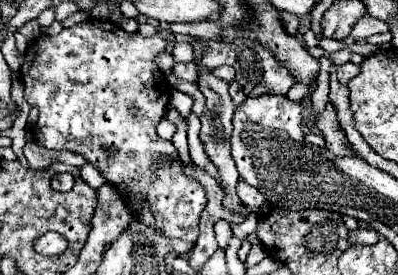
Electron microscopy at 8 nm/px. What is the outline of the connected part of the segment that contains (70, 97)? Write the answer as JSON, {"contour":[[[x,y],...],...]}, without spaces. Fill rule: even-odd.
{"contour":[[[89,19],[89,21],[77,23],[77,25],[69,27],[69,29],[63,29],[59,35],[41,35],[39,39],[35,39],[29,45],[27,53],[25,53],[25,63],[21,67],[21,79],[23,79],[23,85],[25,85],[25,101],[31,107],[39,109],[39,121],[33,127],[33,139],[35,139],[35,143],[39,143],[41,147],[47,147],[47,149],[65,149],[65,151],[73,151],[73,153],[83,155],[89,163],[93,163],[99,169],[99,173],[105,177],[105,181],[109,185],[113,185],[115,191],[127,201],[127,207],[129,207],[133,219],[145,223],[151,229],[161,231],[165,237],[183,239],[183,241],[193,243],[193,241],[197,241],[197,235],[199,235],[199,229],[197,229],[197,225],[199,225],[199,213],[207,205],[207,195],[205,195],[205,187],[201,183],[195,183],[195,179],[191,179],[191,177],[187,177],[183,173],[183,163],[179,161],[179,155],[177,155],[177,149],[173,147],[173,143],[171,141],[163,141],[157,135],[157,123],[167,113],[169,99],[171,99],[171,87],[169,87],[169,83],[165,79],[165,73],[157,67],[157,57],[163,51],[167,51],[167,39],[161,33],[155,33],[153,37],[143,37],[139,33],[127,33],[127,31],[123,31],[115,23]],[[161,157],[165,157],[169,161],[167,167],[161,167],[161,163],[159,163]]]}

